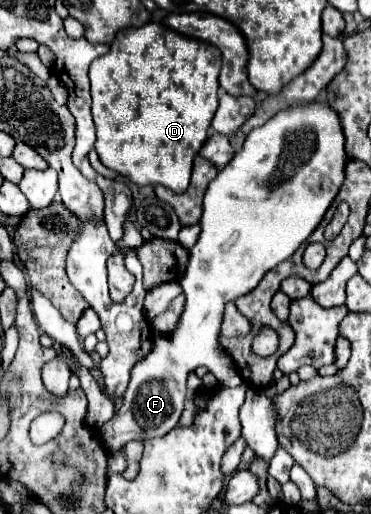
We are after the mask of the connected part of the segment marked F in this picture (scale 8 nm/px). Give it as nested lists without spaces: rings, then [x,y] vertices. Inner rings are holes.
[[[306,103],[294,105],[284,111],[278,111],[268,123],[256,127],[248,133],[242,149],[234,155],[234,159],[216,175],[216,179],[208,185],[204,195],[204,213],[200,219],[200,239],[190,249],[186,273],[180,281],[186,307],[180,317],[178,329],[166,339],[166,335],[154,337],[154,349],[146,359],[136,363],[132,369],[130,385],[123,395],[122,407],[116,415],[106,421],[98,435],[102,447],[108,453],[116,453],[128,441],[144,441],[152,437],[162,437],[170,429],[178,425],[178,419],[184,409],[186,399],[186,377],[196,367],[208,367],[214,377],[220,381],[220,387],[238,387],[242,379],[238,371],[232,367],[232,359],[220,347],[220,319],[224,313],[224,305],[234,301],[240,295],[250,293],[260,279],[278,263],[288,259],[320,225],[324,213],[332,205],[344,183],[344,167],[346,167],[346,151],[344,151],[344,131],[340,123],[340,115],[326,103]]]

